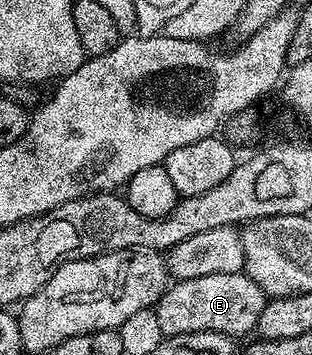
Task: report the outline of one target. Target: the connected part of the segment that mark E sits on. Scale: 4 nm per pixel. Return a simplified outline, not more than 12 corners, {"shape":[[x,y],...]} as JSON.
{"shape":[[244,272],[174,281],[162,335],[257,329],[267,295]]}

